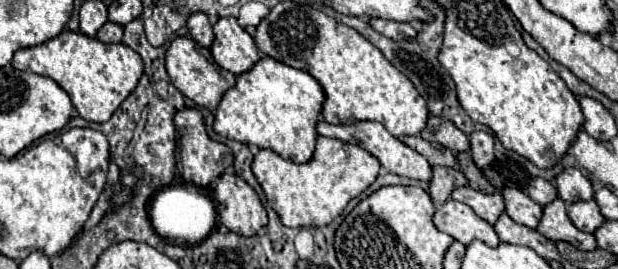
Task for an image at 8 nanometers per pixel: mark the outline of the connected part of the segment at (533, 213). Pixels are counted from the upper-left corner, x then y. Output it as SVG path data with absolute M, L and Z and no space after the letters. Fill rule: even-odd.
M504 189L502 197L506 201L506 215L510 215L520 225L538 229L538 223L542 219L542 207L536 201L532 201L520 189Z

